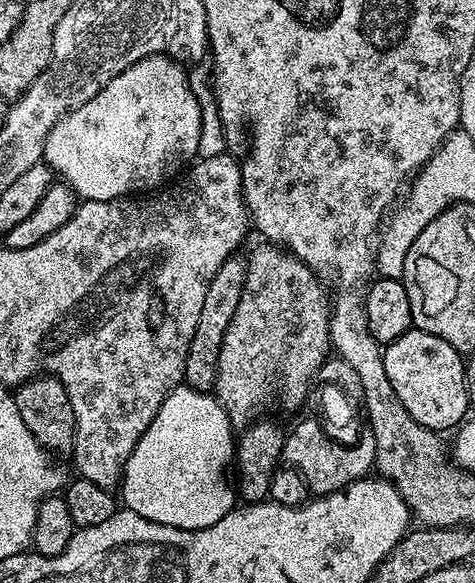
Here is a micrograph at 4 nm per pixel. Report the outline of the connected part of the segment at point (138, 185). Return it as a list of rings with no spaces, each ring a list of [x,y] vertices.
[[[146,57],[121,71],[89,103],[81,103],[81,107],[66,113],[45,139],[43,161],[52,174],[60,173],[60,178],[83,201],[113,201],[166,186],[199,151],[201,107],[191,90],[192,78],[183,69],[186,68],[174,57]]]

